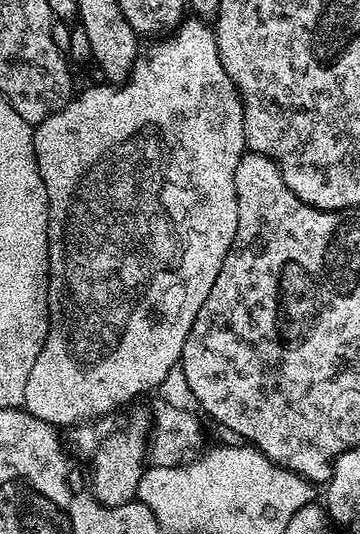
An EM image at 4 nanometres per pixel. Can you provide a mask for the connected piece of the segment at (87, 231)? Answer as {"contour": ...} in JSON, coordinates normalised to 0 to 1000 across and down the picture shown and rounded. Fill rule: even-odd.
{"contour":[[[514,36],[489,49],[486,56],[453,73],[397,94],[381,107],[367,137],[353,152],[342,155],[275,155],[256,159],[208,176],[183,200],[172,200],[156,212],[144,212],[125,227],[111,228],[89,243],[94,253],[94,275],[83,283],[86,292],[106,305],[106,324],[117,328],[122,356],[133,367],[133,545],[136,545],[136,616],[117,657],[106,672],[94,672],[94,687],[83,687],[83,710],[72,710],[72,740],[67,742],[64,764],[78,768],[83,777],[117,785],[128,792],[158,800],[208,800],[225,792],[253,790],[256,781],[289,781],[297,773],[319,770],[331,758],[411,736],[419,728],[442,730],[461,715],[464,704],[478,693],[497,685],[506,650],[517,642],[517,627],[528,627],[528,612],[539,612],[539,597],[550,582],[561,582],[561,567],[572,567],[572,552],[583,552],[583,537],[594,537],[594,522],[606,522],[606,507],[617,507],[617,485],[628,485],[628,470],[639,470],[639,455],[650,448],[650,433],[661,433],[661,365],[650,358],[650,320],[661,320],[661,305],[683,285],[678,268],[678,195],[667,191],[667,172],[650,163],[639,140],[628,140],[628,125],[617,125],[617,110],[606,96],[600,64],[586,45],[556,36]]]}

